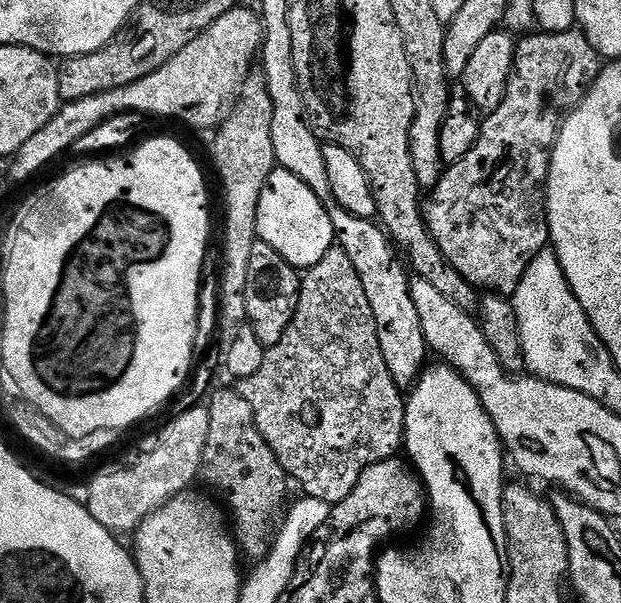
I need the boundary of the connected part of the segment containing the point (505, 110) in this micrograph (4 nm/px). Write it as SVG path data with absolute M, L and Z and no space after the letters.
M576 28L566 33L533 31L517 41L515 63L509 76L507 95L495 111L481 122L479 139L459 163L448 166L440 180L432 186L423 205L428 225L445 261L474 285L478 291L499 293L512 298L523 279L523 271L531 267L531 259L549 244L549 163L557 136L565 118L577 108L603 68L603 58L591 47L584 33Z

